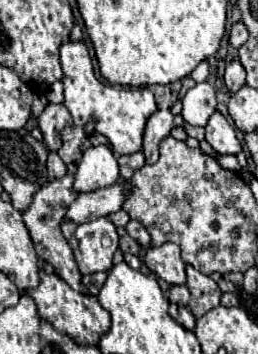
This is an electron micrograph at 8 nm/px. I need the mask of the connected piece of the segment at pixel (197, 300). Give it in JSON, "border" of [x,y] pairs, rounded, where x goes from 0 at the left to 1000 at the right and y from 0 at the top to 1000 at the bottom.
{"border":[[[725,749],[725,811],[740,828],[740,884],[756,895],[787,895],[810,873],[849,862],[857,845],[857,816],[841,811],[841,799],[771,771],[764,760],[748,760],[740,749]]]}

